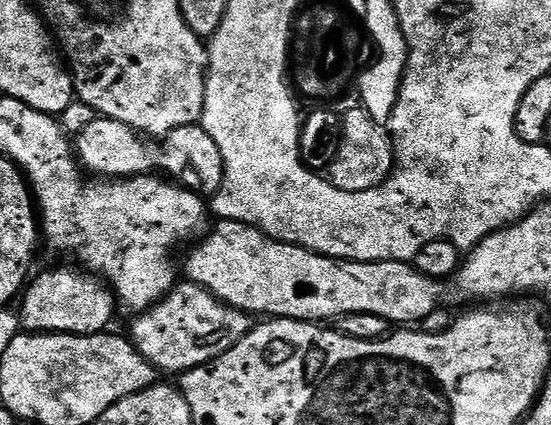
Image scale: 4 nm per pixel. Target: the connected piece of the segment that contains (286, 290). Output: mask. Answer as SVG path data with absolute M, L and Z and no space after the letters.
M221 221L216 224L212 230L208 232L196 244L197 247L185 259L185 267L183 263L183 271L187 274L188 282L197 283L201 287L208 289L216 299L221 302L231 305L240 311L248 311L253 317L276 317L279 319L299 319L303 323L320 324L321 319L330 319L336 321L343 315L350 315L351 313L375 313L379 317L383 317L390 325L413 325L416 319L425 319L437 306L441 303L441 298L444 297L445 291L442 280L432 279L426 275L418 273L416 267L412 262L408 263L355 263L346 261L344 259L331 259L327 255L319 255L316 251L308 251L306 247L297 247L293 243L280 243L277 239L273 239L270 235L264 235L258 227L248 227L245 223L230 223L228 221Z

